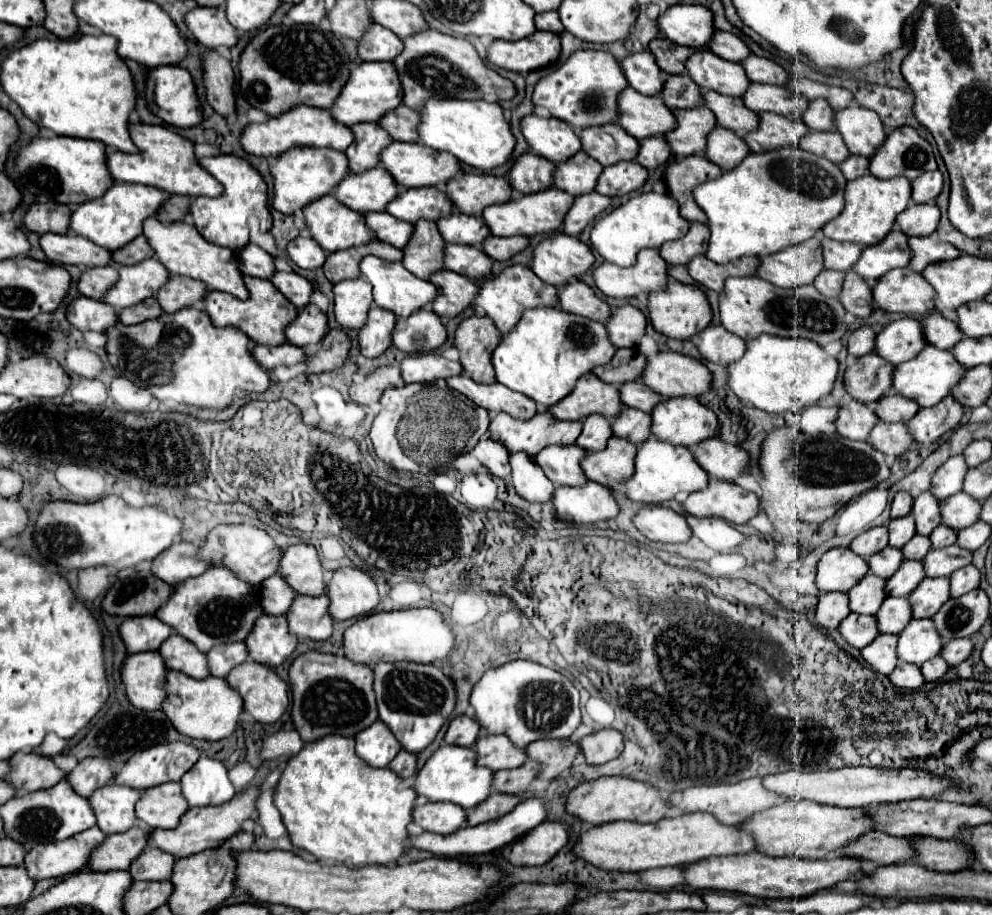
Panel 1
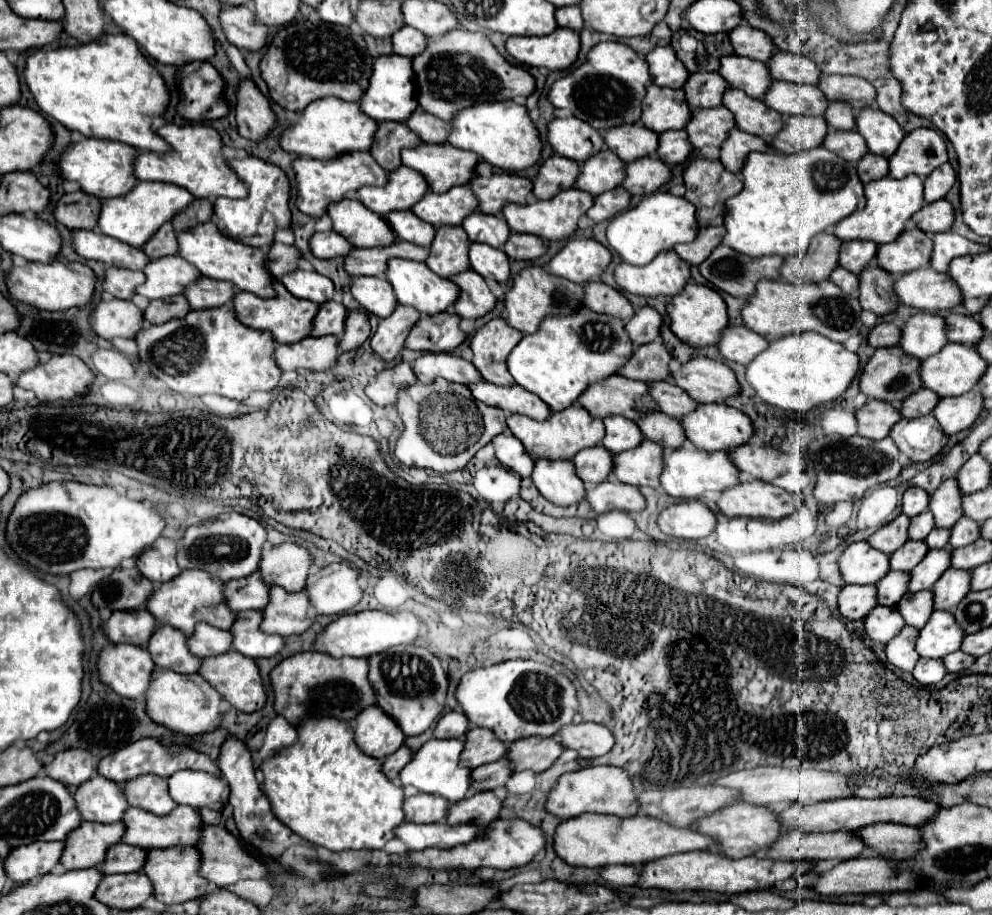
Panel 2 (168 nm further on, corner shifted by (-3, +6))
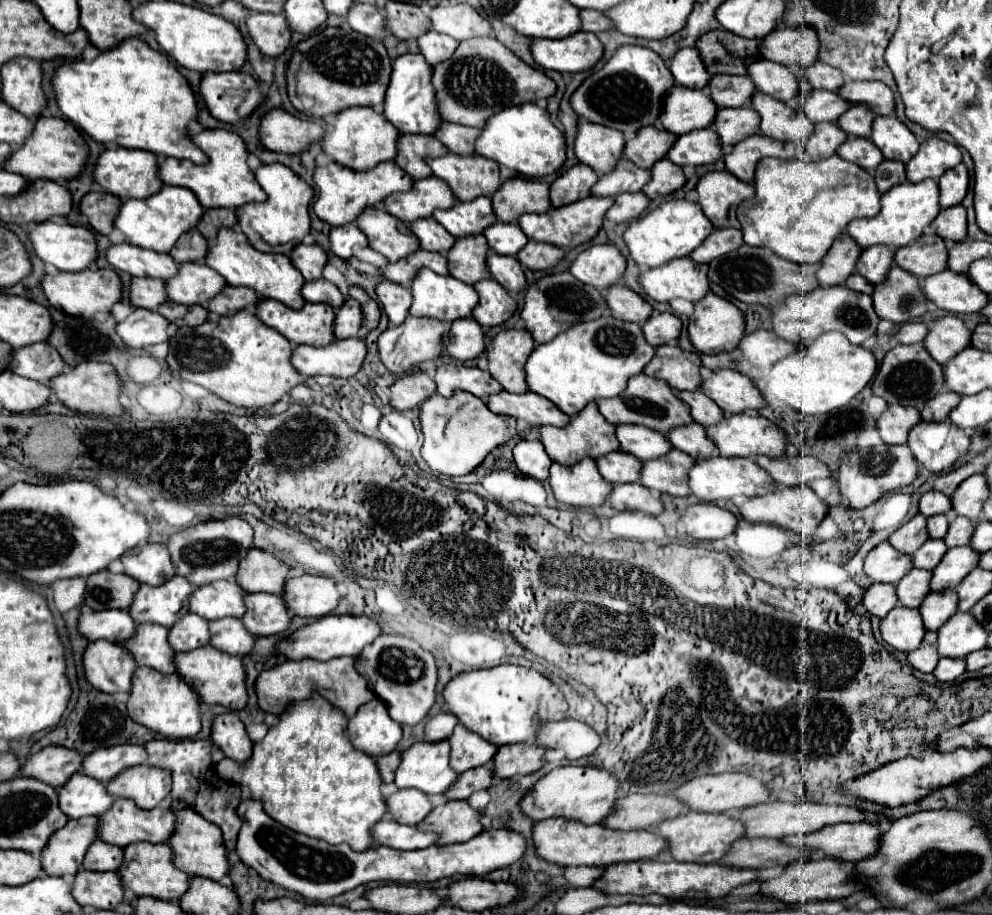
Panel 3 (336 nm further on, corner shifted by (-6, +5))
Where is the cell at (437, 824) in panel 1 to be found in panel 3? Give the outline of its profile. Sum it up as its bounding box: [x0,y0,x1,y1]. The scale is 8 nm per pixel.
[388,789,434,825]

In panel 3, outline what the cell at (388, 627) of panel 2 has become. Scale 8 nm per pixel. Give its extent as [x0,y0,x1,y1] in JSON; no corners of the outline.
[278,615,382,661]

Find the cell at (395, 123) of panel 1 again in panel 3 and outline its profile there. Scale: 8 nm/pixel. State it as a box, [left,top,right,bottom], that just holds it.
[434,123,480,155]

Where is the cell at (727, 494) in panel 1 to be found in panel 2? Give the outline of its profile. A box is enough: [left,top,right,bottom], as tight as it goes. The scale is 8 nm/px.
[717,480,801,520]

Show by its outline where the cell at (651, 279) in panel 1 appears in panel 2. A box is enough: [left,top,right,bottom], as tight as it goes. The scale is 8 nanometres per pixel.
[615,250,689,298]

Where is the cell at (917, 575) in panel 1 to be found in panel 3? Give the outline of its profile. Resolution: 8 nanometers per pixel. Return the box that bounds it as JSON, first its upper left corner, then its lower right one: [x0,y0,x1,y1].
[930,547,976,591]

